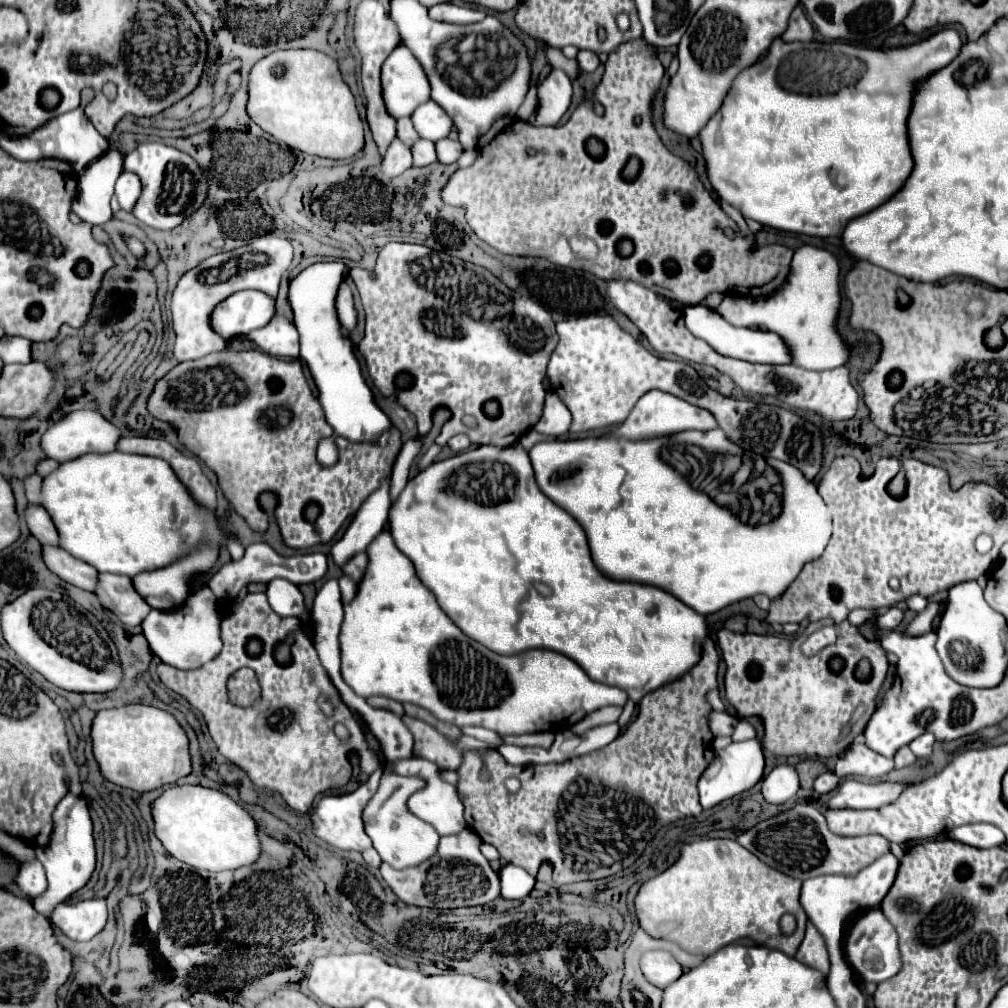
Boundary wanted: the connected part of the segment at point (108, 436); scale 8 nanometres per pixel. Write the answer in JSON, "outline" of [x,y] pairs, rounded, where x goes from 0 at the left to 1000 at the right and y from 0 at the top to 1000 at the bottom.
{"outline":[[[75,407],[46,427],[46,431],[42,433],[42,444],[48,454],[54,454],[58,458],[67,458],[89,448],[91,450],[113,448],[117,437],[119,437],[119,427],[113,421],[109,421],[99,409]]]}

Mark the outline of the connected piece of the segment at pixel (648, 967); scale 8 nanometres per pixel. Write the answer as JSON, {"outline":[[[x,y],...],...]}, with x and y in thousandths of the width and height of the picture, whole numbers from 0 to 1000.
{"outline":[[[647,942],[637,948],[637,962],[641,972],[653,980],[661,980],[669,972],[673,972],[679,966],[679,960],[671,954],[671,950],[665,944]]]}

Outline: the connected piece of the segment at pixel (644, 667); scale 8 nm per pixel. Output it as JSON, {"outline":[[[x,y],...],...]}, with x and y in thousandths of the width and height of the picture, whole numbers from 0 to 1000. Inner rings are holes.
{"outline":[[[512,438],[508,442],[502,442],[502,444],[476,442],[476,444],[452,450],[448,454],[431,458],[423,466],[413,470],[409,476],[405,476],[403,484],[395,492],[393,500],[389,502],[385,518],[387,518],[387,528],[391,532],[391,538],[395,540],[395,544],[405,554],[409,554],[417,575],[433,589],[435,599],[452,617],[452,621],[458,623],[458,627],[462,627],[466,633],[474,635],[476,639],[480,639],[482,643],[486,643],[494,649],[514,649],[514,647],[520,647],[520,645],[526,645],[526,643],[546,643],[550,647],[562,649],[565,655],[569,655],[573,661],[577,661],[579,667],[587,675],[621,685],[625,694],[629,694],[629,696],[635,696],[635,692],[639,688],[643,688],[643,687],[647,687],[647,685],[651,685],[651,683],[679,671],[687,661],[692,659],[692,655],[696,651],[696,637],[702,633],[702,615],[700,615],[700,611],[692,609],[690,605],[687,605],[685,601],[675,597],[671,591],[667,591],[667,589],[663,589],[663,587],[659,587],[651,581],[633,579],[633,577],[613,577],[613,575],[607,575],[607,573],[599,571],[591,563],[591,560],[587,558],[585,544],[583,544],[583,534],[581,534],[579,524],[562,506],[558,506],[544,492],[540,492],[536,488],[536,484],[530,486],[528,484],[528,474],[530,474],[530,466],[528,466],[524,448],[518,444],[516,438]],[[536,579],[546,583],[544,591],[536,587]]]}

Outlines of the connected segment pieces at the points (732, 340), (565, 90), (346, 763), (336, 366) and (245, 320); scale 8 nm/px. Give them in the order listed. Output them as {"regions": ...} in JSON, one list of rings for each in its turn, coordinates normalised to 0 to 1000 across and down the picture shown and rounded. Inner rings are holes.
{"regions":[[[[683,304],[679,308],[679,319],[681,319],[681,325],[688,333],[700,337],[714,351],[728,353],[728,355],[740,357],[740,359],[754,359],[754,361],[784,361],[786,359],[784,345],[770,329],[748,327],[748,325],[730,325],[730,323],[722,321],[720,317],[716,317],[716,313],[712,313],[712,310],[704,308],[702,304]]],[[[548,67],[548,71],[534,83],[534,107],[530,117],[526,117],[526,123],[550,125],[563,109],[566,99],[567,80],[556,67]]],[[[244,589],[238,599],[228,595],[226,605],[218,605],[218,611],[222,643],[216,653],[196,665],[175,665],[167,659],[159,659],[157,671],[169,685],[183,690],[202,708],[208,730],[220,750],[238,760],[256,782],[278,786],[280,792],[296,806],[306,806],[315,788],[329,782],[339,782],[347,776],[351,764],[351,744],[355,750],[355,762],[361,768],[375,764],[377,752],[367,744],[359,718],[339,696],[327,671],[321,667],[313,643],[296,613],[276,611],[268,603],[264,589]],[[286,629],[292,631],[292,637],[288,639],[288,649],[282,655],[274,649],[274,645]],[[250,635],[258,635],[260,643],[248,643]],[[240,661],[250,663],[258,675],[258,681],[262,679],[262,692],[258,690],[258,694],[248,702],[232,700],[224,688],[228,669]],[[317,688],[323,688],[329,694],[331,710],[325,712],[319,708],[313,696]],[[333,716],[345,722],[347,730],[343,734],[337,734],[331,728]]],[[[317,260],[306,264],[288,280],[286,296],[298,329],[298,353],[304,357],[315,389],[319,389],[315,395],[319,393],[325,421],[335,433],[341,433],[347,438],[369,438],[379,431],[385,431],[387,417],[371,399],[369,387],[363,381],[357,359],[351,351],[351,341],[337,329],[339,321],[333,312],[333,292],[341,276],[341,266],[339,260]]],[[[240,288],[216,302],[210,313],[210,321],[220,335],[228,337],[230,333],[246,331],[264,323],[272,312],[274,296],[268,296],[258,288]]]]}

